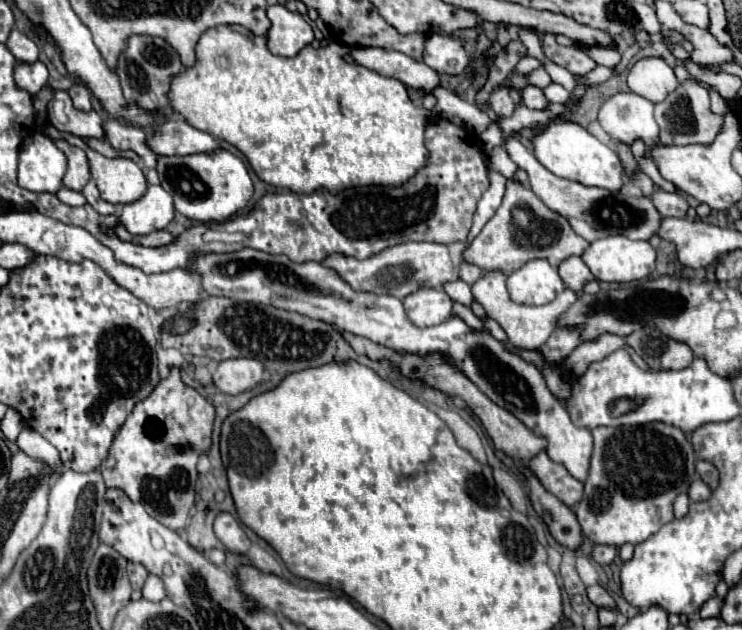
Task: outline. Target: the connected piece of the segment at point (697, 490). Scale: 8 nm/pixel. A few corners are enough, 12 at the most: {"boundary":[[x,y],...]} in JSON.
{"boundary":[[701,479],[691,483],[687,495],[691,501],[705,501],[711,497]]}

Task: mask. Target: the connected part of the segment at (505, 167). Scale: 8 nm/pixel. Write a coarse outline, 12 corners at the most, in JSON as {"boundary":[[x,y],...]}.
{"boundary":[[493,147],[487,165],[505,177],[517,171],[503,147]]}

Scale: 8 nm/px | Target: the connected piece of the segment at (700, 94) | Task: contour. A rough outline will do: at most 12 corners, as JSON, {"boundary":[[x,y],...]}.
{"boundary":[[679,83],[655,105],[661,143],[709,145],[723,115],[709,89]]}

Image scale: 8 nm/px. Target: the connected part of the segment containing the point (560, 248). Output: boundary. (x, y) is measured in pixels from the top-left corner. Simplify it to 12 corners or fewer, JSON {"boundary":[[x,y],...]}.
{"boundary":[[529,187],[461,251],[483,273],[553,267],[589,247]]}

